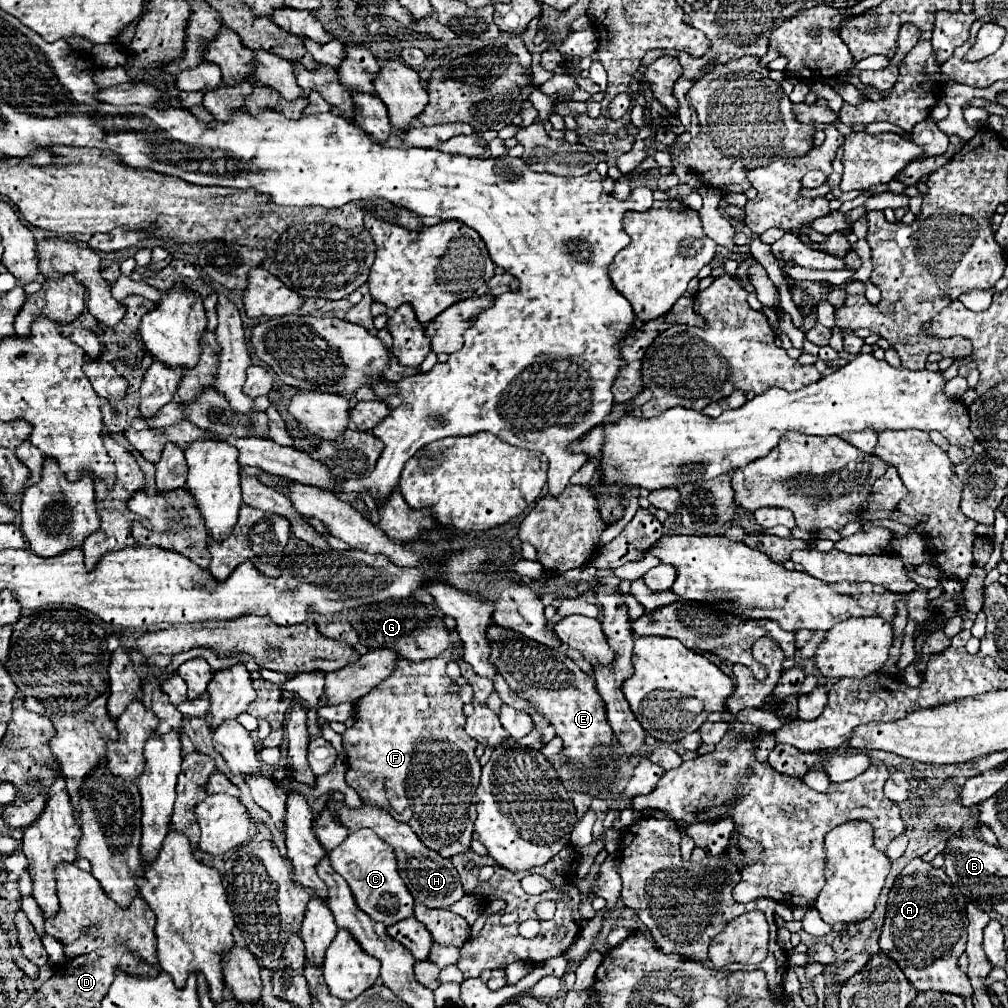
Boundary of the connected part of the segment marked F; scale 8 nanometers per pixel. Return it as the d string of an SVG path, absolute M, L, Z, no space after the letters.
M451 648L449 654L445 652L445 656L435 656L433 660L409 662L401 658L397 670L385 682L357 700L355 712L359 718L355 726L343 734L343 748L349 766L345 776L347 784L365 804L379 804L395 820L409 824L419 840L443 858L465 854L471 848L473 822L477 818L475 800L471 798L475 796L481 776L481 766L475 756L477 742L465 732L463 702L457 694L447 692L451 680L445 666L449 660L459 656L463 656L461 650Z

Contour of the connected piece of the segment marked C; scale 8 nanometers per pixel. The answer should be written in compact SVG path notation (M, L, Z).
M363 828L351 832L333 852L329 852L329 862L335 872L339 872L357 900L357 906L371 916L375 922L383 922L385 926L397 924L413 914L413 896L409 894L407 886L403 884L397 872L397 860L393 848L385 844L377 834Z

